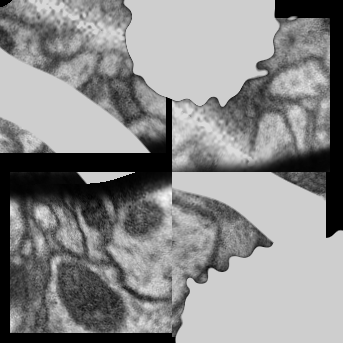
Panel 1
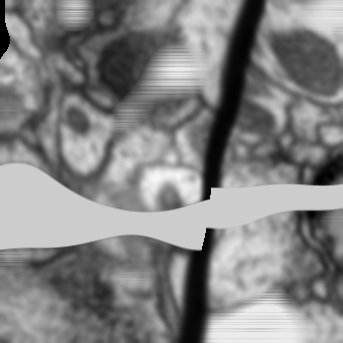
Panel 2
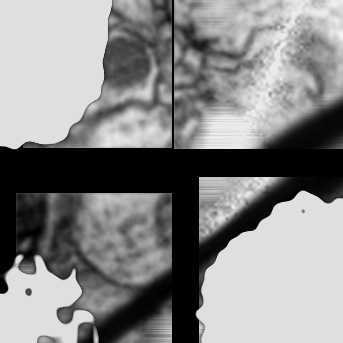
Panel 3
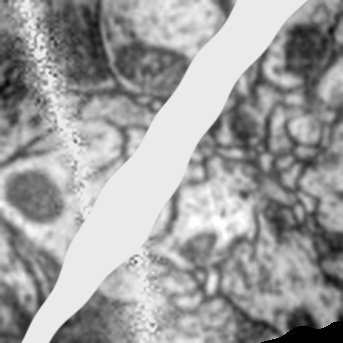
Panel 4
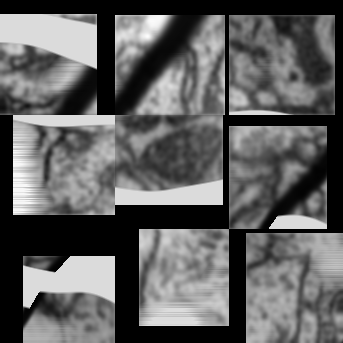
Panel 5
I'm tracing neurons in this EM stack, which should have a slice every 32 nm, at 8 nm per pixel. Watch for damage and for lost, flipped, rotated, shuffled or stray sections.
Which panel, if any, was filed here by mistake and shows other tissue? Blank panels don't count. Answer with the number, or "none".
5

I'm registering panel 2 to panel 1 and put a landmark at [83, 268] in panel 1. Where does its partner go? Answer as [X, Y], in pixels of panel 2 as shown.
[304, 87]

